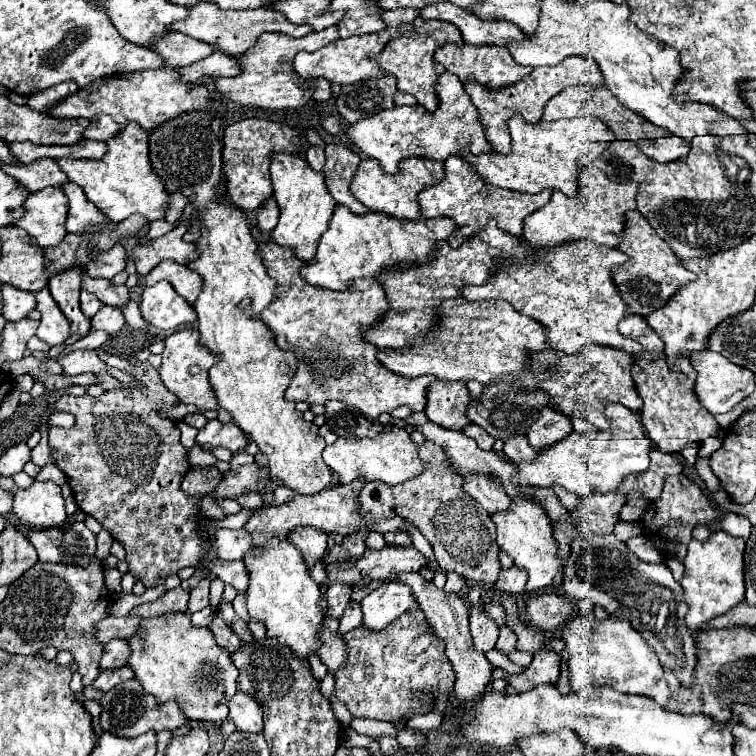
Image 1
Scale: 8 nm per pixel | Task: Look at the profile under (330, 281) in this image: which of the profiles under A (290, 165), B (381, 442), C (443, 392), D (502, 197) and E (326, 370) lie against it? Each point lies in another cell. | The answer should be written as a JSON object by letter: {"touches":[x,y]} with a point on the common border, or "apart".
{"A":{"touches":[321,235]},"B":"apart","C":"apart","D":{"touches":[448,218]},"E":{"touches":[328,287]}}

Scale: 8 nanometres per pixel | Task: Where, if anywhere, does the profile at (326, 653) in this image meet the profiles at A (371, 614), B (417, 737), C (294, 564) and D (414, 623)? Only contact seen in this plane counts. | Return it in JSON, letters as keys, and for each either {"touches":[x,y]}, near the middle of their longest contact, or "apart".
{"A":"apart","B":"apart","C":{"touches":[320,634]},"D":{"touches":[347,654]}}

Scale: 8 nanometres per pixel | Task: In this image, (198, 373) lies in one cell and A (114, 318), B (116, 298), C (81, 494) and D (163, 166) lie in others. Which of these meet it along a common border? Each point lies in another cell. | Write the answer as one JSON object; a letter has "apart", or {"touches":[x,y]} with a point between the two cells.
{"A":"apart","B":"apart","C":{"touches":[167,386]},"D":{"touches":[211,366]}}

